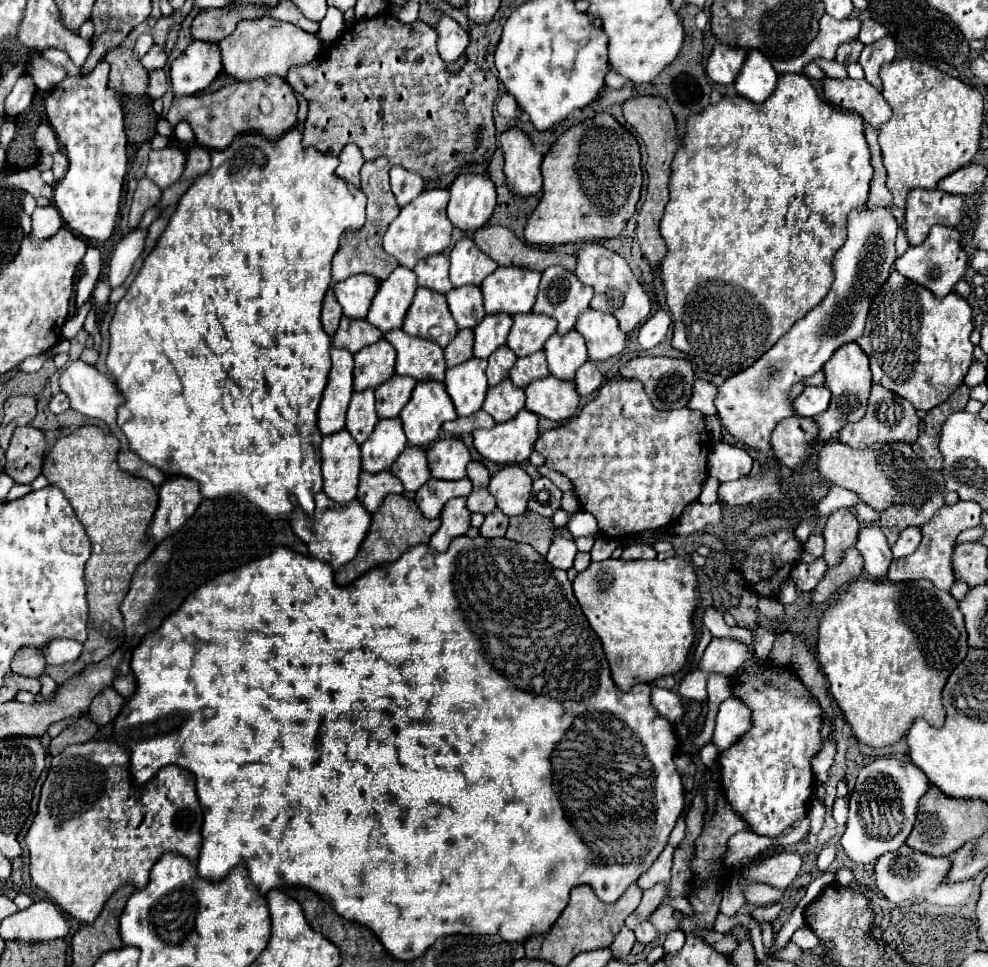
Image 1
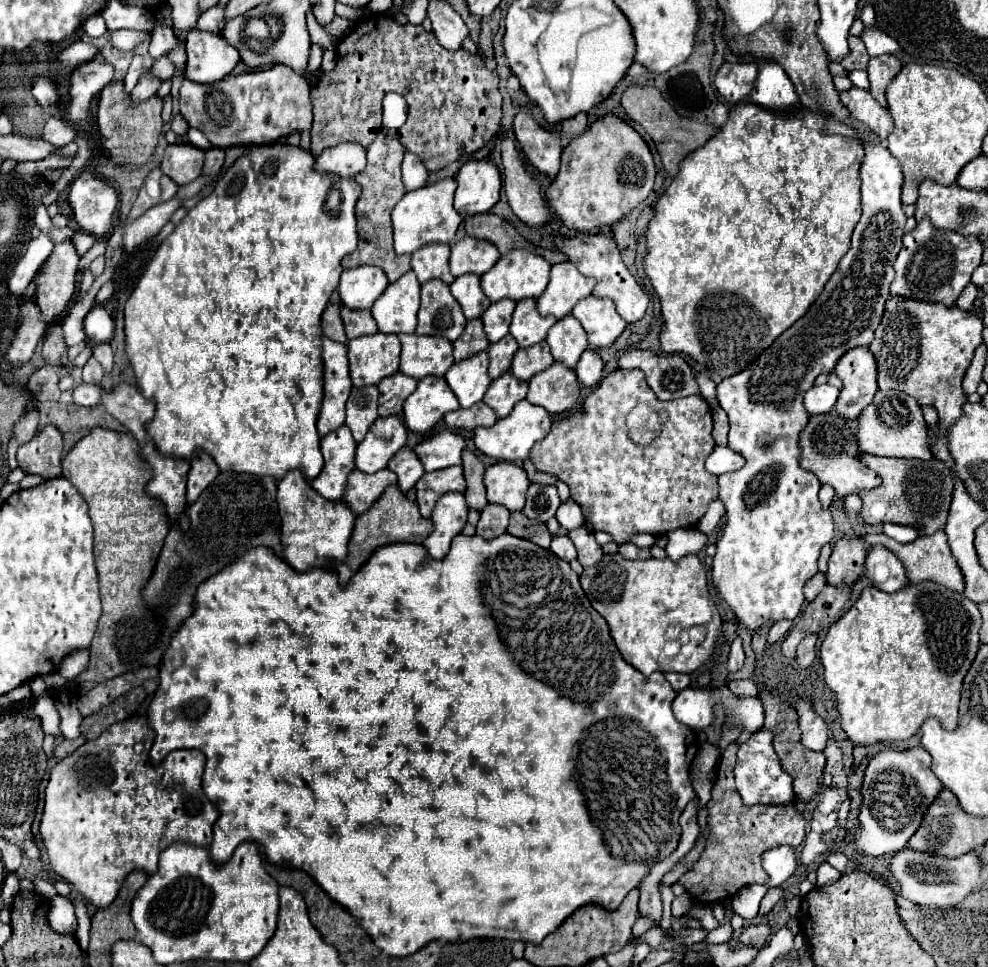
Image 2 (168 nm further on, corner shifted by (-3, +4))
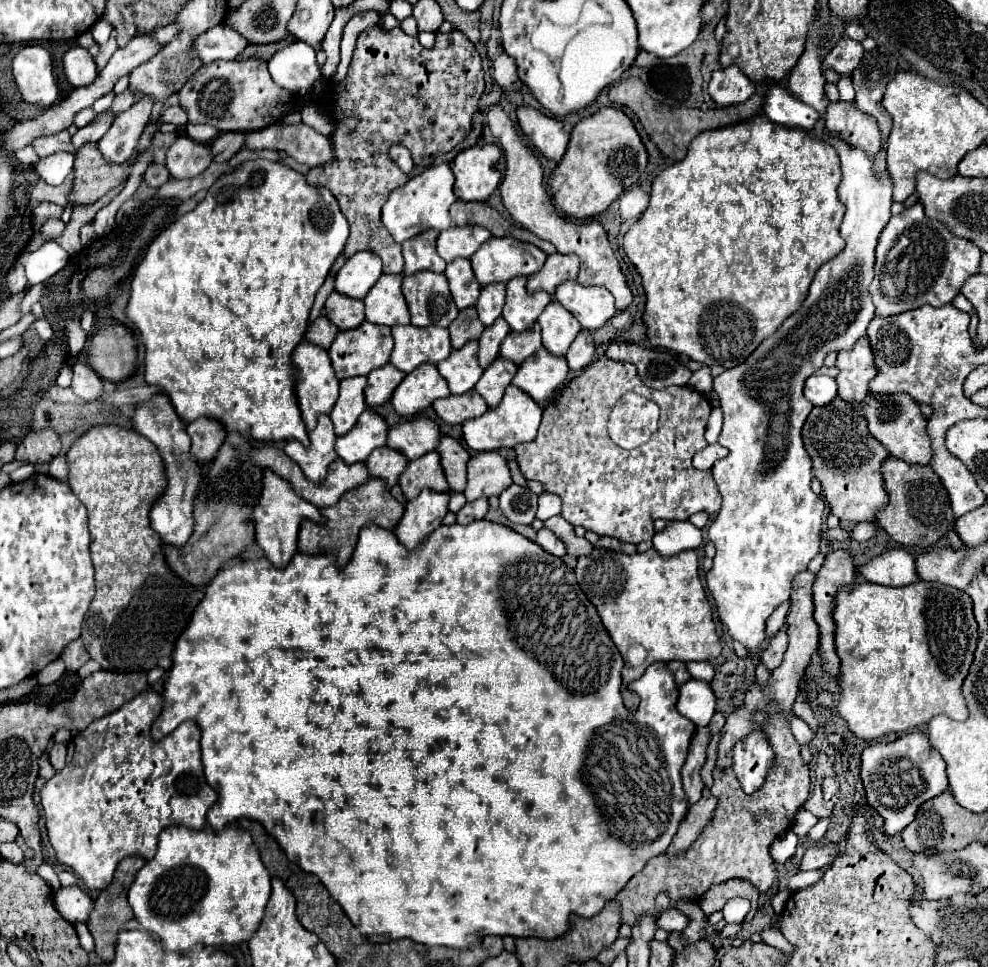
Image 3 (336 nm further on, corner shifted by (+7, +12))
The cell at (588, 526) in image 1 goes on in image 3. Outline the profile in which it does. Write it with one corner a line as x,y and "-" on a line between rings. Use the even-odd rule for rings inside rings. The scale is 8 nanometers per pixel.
544,492
538,496
538,514
536,514
538,520
544,522
544,520
560,514
560,510
562,510
562,500
556,494

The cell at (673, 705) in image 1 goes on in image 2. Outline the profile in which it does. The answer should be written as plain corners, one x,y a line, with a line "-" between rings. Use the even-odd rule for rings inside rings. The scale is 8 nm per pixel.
684,688
676,694
672,702
674,716
688,728
694,730
704,730
710,726
714,714
714,692
712,690
702,690
702,688

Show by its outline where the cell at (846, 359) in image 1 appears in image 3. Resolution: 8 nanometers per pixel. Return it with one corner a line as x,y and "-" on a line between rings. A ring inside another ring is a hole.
864,336
854,344
852,350
838,352
836,366
840,368
836,378
838,396
850,404
862,402
868,394
868,382
878,374
870,340

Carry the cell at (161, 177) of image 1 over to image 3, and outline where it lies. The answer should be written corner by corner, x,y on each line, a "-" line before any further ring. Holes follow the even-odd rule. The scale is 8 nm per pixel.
180,136
168,148
166,168
174,178
194,178
210,166
212,158
214,154
208,144
194,142
188,136

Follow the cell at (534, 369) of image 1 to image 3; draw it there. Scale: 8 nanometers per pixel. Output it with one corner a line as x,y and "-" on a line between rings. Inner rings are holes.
534,324
532,328
524,330
524,332
510,332
500,346
500,356
506,360
512,360
516,366
520,366
526,358
536,354
540,348
542,348
540,326

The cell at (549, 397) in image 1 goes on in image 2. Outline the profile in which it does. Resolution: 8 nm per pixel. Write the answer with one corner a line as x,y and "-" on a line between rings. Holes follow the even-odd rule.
554,362
548,370
536,374
530,382
526,400
530,404
546,408
550,414
572,410
580,396
576,372
560,362

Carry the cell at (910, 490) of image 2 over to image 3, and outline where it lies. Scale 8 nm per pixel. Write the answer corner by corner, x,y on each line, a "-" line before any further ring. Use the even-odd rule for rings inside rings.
888,458
882,464
882,474
888,492
888,506
878,514
880,528
884,528
894,542
912,548
928,548
946,538
954,520
954,512
948,492
932,468
908,464
900,458

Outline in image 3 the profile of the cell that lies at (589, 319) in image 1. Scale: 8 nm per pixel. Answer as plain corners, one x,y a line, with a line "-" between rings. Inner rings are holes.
576,280
562,282
554,292
554,300
572,312
584,330
596,330
616,314
614,296
606,288
582,286

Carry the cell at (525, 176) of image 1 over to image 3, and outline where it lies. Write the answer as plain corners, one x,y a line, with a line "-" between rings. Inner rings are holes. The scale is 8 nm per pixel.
526,106
518,108
516,114
520,130
530,140
530,144
546,158
554,158
556,162
560,162
570,142
570,134
564,132
564,124
552,116
546,116

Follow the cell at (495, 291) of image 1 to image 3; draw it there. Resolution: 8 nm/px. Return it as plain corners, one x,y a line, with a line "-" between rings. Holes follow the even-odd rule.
492,236
488,242
484,242
478,252
470,258
472,262
472,270
480,282
480,286
488,286
488,284
496,284
496,282
510,282
514,276
530,276
534,272
538,272
544,266
546,254
536,248
534,244
528,242
520,242
512,236

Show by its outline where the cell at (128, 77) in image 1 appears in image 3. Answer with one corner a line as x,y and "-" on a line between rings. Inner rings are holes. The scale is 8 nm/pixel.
94,142
82,146
74,162
74,182
68,194
70,204
94,204
100,196
118,186
124,176
130,174
130,170
132,166
126,162
122,166
106,166
106,160
102,158
102,154
98,154
98,146

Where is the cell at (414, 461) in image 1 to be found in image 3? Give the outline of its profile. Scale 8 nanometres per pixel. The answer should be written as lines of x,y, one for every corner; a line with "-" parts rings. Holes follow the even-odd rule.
382,446
376,448
368,458
366,458
366,470
372,478
382,478
386,482
388,488
392,488
398,482
398,476
402,474
402,470
406,468
408,458
402,458
402,454
398,454
396,450

